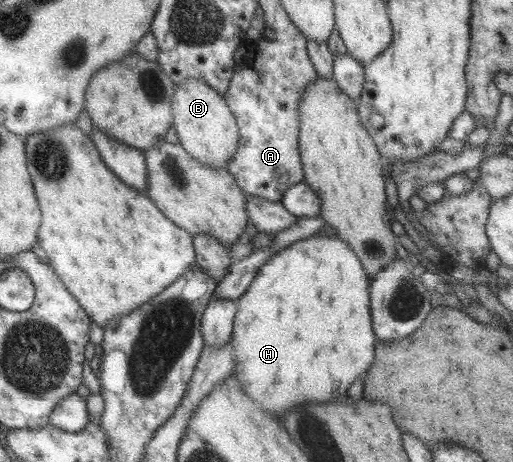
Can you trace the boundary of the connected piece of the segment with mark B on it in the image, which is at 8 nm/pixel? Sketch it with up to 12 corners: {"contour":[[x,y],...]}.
{"contour":[[193,78],[175,84],[172,125],[202,165],[225,168],[238,145],[224,97]]}

